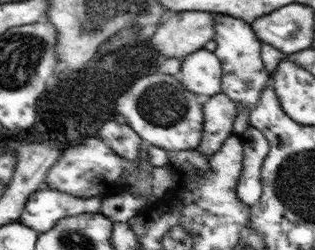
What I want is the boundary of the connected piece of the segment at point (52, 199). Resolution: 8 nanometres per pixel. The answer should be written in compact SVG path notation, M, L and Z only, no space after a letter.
M40 188L27 198L22 217L17 222L42 234L63 218L85 213L100 214L104 199L105 196L101 195L77 197L55 189Z

